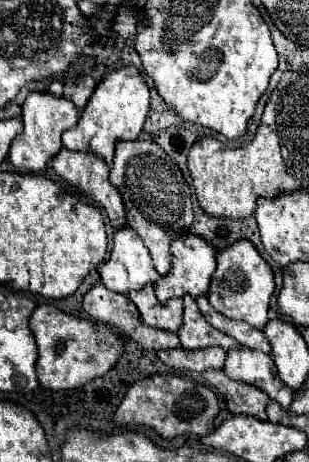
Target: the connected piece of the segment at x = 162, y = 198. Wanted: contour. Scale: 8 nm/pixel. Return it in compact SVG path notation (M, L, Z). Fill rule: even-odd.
M133 140L133 142L119 142L115 146L115 158L109 180L123 198L127 212L127 226L133 228L145 242L153 258L155 270L161 276L167 276L171 272L171 258L173 258L169 246L173 240L189 232L189 226L193 222L191 192L181 170L153 140Z

